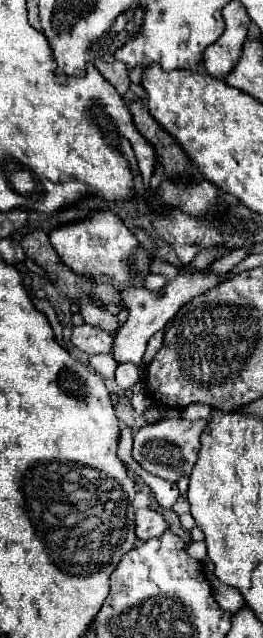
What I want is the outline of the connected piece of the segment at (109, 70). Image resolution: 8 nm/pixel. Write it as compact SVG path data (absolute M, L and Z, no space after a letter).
M96 60L94 66L98 68L98 72L110 82L119 94L126 94L128 86L130 86L130 78L128 78L128 68L122 62L104 62L104 60Z

